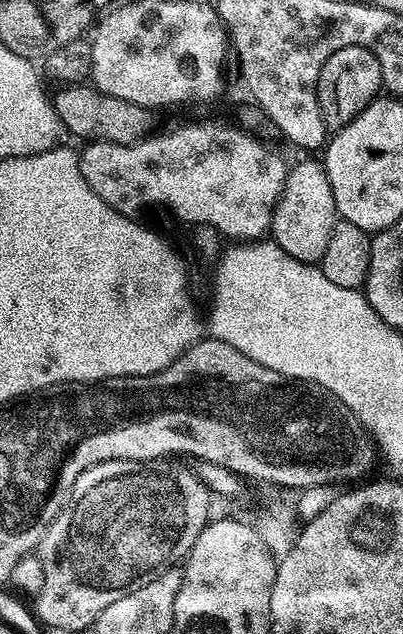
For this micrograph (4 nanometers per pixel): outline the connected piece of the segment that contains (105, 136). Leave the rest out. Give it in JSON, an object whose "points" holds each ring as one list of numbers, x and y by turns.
{"points":[[86,83,63,86,58,90,60,92,53,96,57,118,68,133,80,136,80,141,104,140,114,144,137,144,156,131,156,113,145,106,125,102,125,98,113,98]]}

